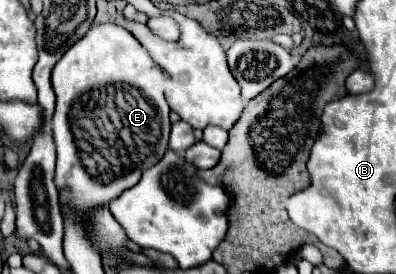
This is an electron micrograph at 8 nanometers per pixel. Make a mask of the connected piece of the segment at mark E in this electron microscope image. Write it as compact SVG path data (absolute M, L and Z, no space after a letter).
M102 23L102 25L94 25L88 29L88 33L76 41L64 55L62 59L56 63L56 67L52 69L52 87L56 91L56 113L52 117L52 137L54 137L54 145L56 145L56 155L58 155L58 161L56 161L56 185L60 191L66 191L64 193L64 201L68 203L70 209L76 209L76 215L82 215L82 213L90 213L92 209L100 207L100 205L106 205L110 203L114 197L118 197L122 191L134 187L138 181L140 181L140 175L144 169L156 165L156 161L164 155L164 151L168 149L168 135L170 135L170 107L166 103L166 97L164 97L164 83L168 81L168 73L164 73L154 61L152 57L148 55L148 51L140 45L140 41L124 27L116 25L116 23Z

